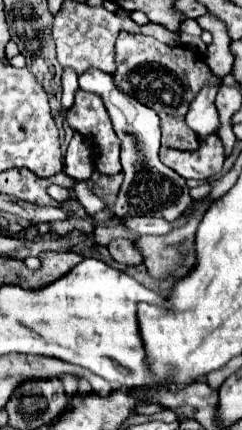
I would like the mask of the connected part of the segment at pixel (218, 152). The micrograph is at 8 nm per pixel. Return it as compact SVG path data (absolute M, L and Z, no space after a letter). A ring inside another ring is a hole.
M210 134L202 138L198 152L180 152L174 148L160 148L160 160L178 172L182 178L194 180L210 180L220 174L224 156L224 144L218 134Z

